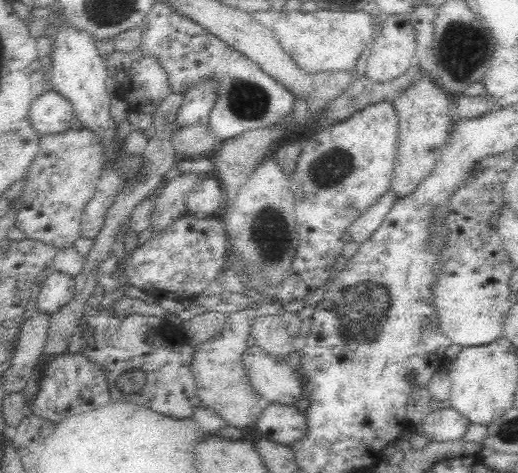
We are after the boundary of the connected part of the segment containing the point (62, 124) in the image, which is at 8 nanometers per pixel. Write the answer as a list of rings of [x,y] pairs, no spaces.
[[[48,88],[31,103],[28,119],[40,136],[47,136],[71,128],[73,116],[70,102],[57,91]]]

